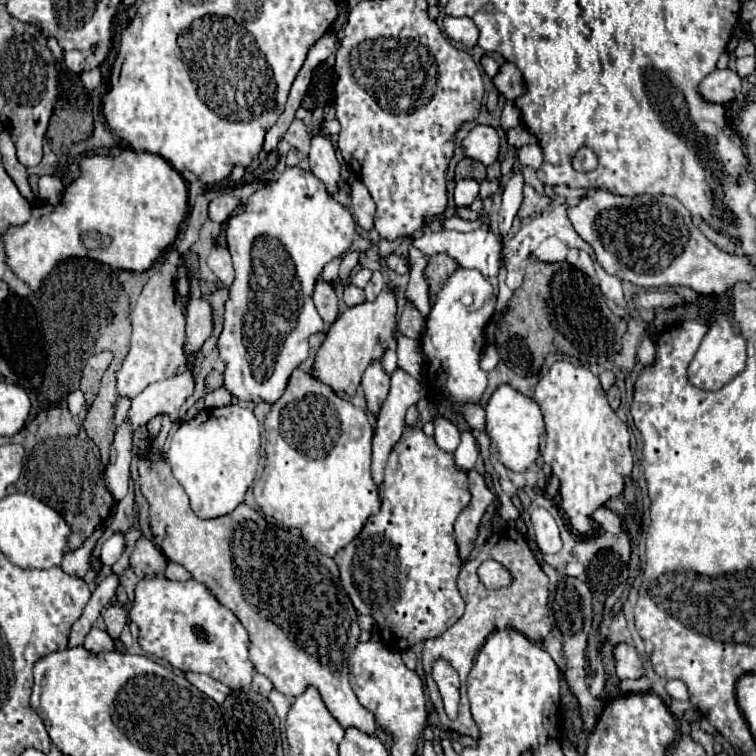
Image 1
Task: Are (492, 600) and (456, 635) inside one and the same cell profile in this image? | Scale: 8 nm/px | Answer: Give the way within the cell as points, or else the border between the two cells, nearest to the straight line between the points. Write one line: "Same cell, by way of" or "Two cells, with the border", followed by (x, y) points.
Same cell, by way of (483, 606)

